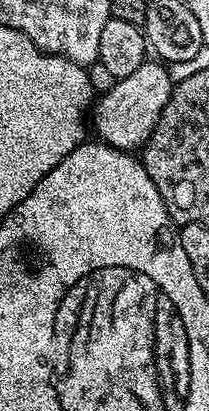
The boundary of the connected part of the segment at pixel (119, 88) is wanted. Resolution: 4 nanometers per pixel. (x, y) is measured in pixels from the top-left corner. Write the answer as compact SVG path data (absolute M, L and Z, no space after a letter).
M153 60L143 61L140 67L136 67L136 71L132 71L132 75L117 78L110 88L99 96L102 97L99 101L97 98L96 104L93 106L93 132L95 129L99 133L95 134L113 149L141 150L146 140L152 135L152 131L168 103L172 88L170 70L165 64Z

